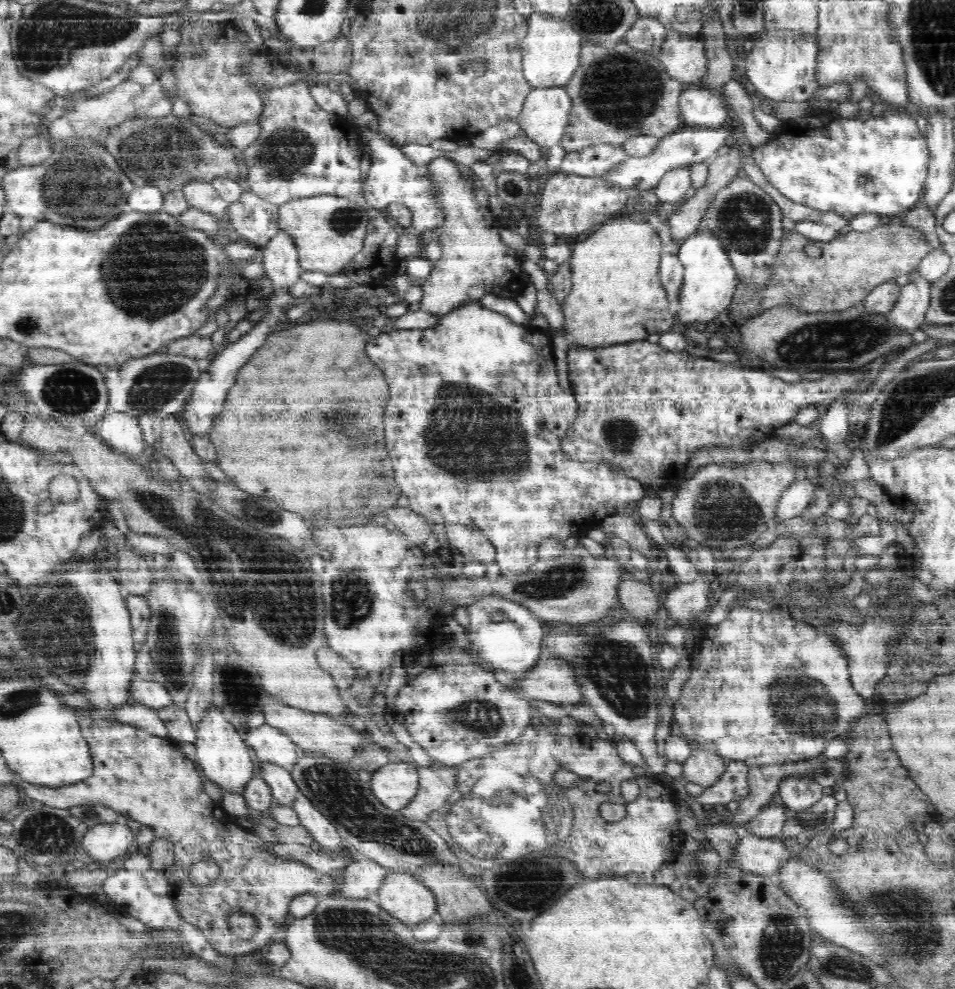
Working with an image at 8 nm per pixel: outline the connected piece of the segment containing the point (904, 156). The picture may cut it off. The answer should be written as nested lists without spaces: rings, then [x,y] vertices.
[[[887,108],[882,116],[874,118],[871,115],[863,114],[857,118],[841,118],[831,112],[820,115],[809,115],[806,117],[782,120],[780,128],[773,133],[773,137],[764,142],[763,146],[752,148],[751,158],[764,173],[766,180],[770,182],[774,188],[777,188],[782,194],[786,195],[792,202],[803,204],[808,208],[820,210],[822,212],[834,211],[842,215],[844,218],[852,219],[854,216],[864,213],[876,213],[886,215],[897,215],[912,209],[914,205],[922,199],[923,190],[925,189],[925,180],[929,171],[930,152],[927,146],[926,137],[922,135],[918,129],[917,122],[914,120],[911,110]]]

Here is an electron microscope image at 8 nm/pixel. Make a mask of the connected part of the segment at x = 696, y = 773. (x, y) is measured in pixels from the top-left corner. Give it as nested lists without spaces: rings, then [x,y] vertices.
[[[694,747],[694,751],[683,762],[683,777],[687,782],[694,782],[708,788],[718,782],[726,770],[726,760],[712,751]]]

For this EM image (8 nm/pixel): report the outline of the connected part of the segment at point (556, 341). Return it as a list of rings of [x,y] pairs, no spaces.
[[[641,218],[608,220],[602,224],[600,232],[592,234],[584,242],[572,243],[572,256],[569,258],[572,286],[568,298],[561,304],[564,315],[562,332],[551,336],[551,349],[554,350],[557,377],[560,386],[569,390],[569,370],[565,358],[572,347],[600,348],[644,340],[648,334],[662,334],[671,330],[675,316],[670,313],[667,293],[660,286],[659,268],[662,242],[658,229]]]

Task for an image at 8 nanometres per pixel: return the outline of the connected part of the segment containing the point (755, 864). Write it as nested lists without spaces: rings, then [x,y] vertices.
[[[748,834],[736,843],[736,852],[733,856],[733,864],[740,870],[756,873],[757,875],[774,876],[780,865],[783,865],[788,859],[794,857],[784,846],[784,838],[779,837],[759,837],[754,834]]]

